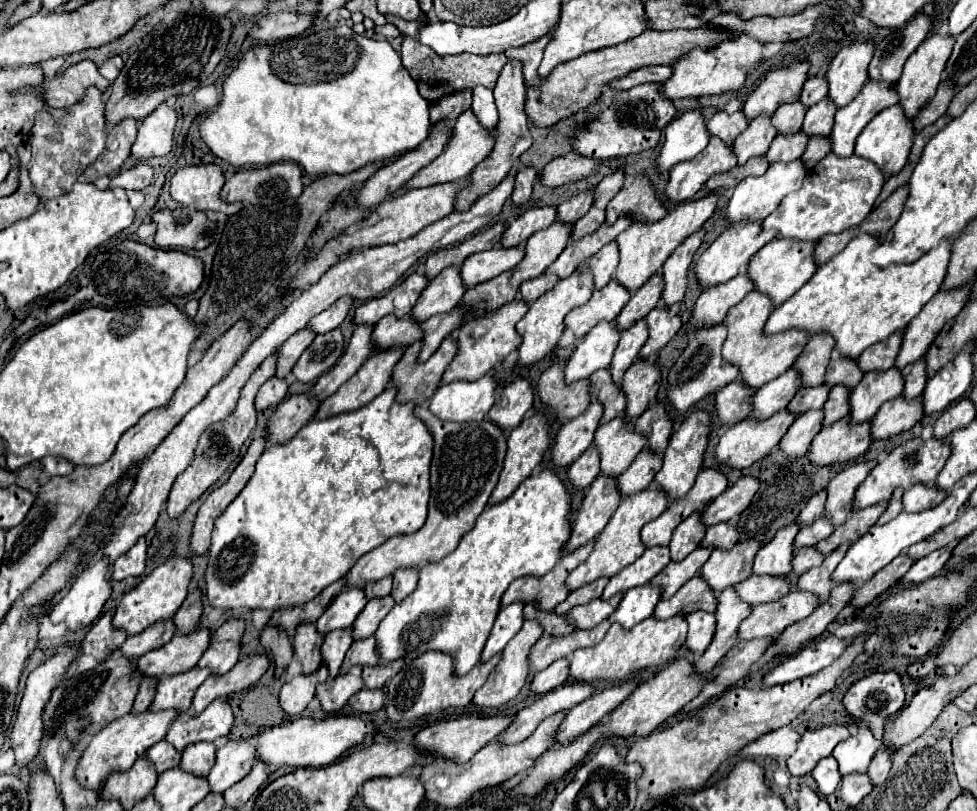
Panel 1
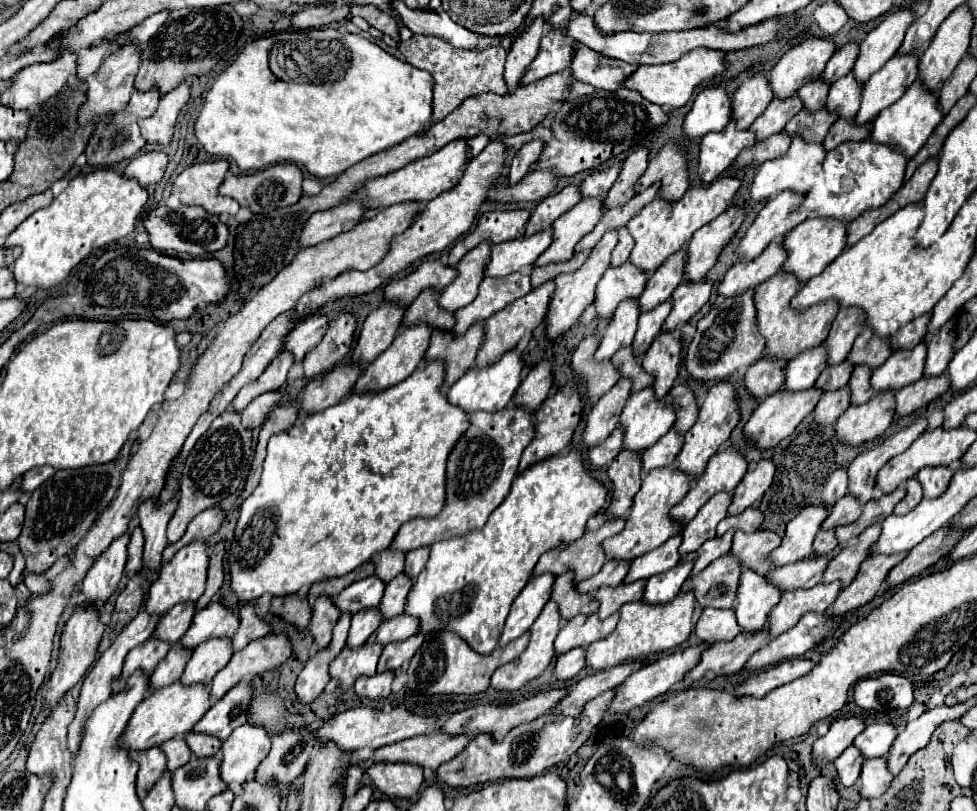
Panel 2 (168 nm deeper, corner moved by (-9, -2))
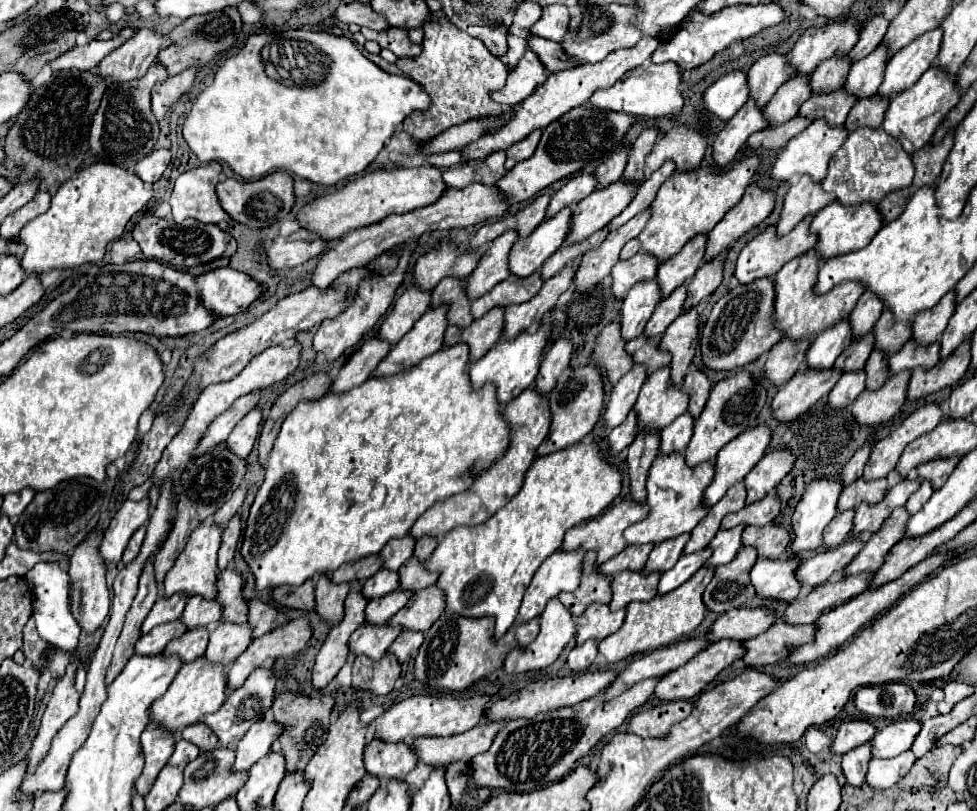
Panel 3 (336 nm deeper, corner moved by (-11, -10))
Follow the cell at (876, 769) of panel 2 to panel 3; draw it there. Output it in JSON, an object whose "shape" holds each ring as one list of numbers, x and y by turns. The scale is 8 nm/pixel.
{"shape":[[912,750,902,752,890,760,876,760,872,758,866,782,874,790,886,790,888,786,894,786,916,762,916,756]]}

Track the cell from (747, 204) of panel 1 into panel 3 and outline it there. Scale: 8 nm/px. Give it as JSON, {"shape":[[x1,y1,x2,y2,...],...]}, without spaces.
{"shape":[[824,118,814,120,804,132,800,132,796,138,792,138,784,150,780,150,776,164,772,168,774,180,778,180,778,182,794,180,796,176,802,176,802,174,810,174,812,180,816,180,816,182,824,180,830,158,836,154,836,150,844,144,846,138,848,138,848,130,844,126,830,126]]}

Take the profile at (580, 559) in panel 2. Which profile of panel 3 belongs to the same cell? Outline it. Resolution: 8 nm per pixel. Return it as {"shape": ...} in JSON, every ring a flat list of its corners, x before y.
{"shape":[[626,498,626,500,622,500,622,502,618,502,618,504,610,506,610,508,606,508,600,516,596,516,596,518,588,520,588,522,584,522,584,524,574,526,572,530,568,530,566,536,564,536,562,548,564,548,564,550,576,550,576,548,596,550,596,552,598,552,598,564,602,564,602,562,606,562,608,558,616,556,620,550,624,550,626,540,624,540,622,532,624,532,630,524,644,520,644,518,648,516,648,512,650,512,650,510,648,510,646,502,636,502,636,500]]}

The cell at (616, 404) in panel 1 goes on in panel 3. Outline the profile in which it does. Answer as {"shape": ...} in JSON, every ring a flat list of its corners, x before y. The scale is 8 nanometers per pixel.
{"shape":[[640,334,634,340,626,342,626,352,634,358,636,364,644,364,648,374,658,370,660,366,666,366,670,362,670,354,658,348,658,342,648,338,646,334]]}

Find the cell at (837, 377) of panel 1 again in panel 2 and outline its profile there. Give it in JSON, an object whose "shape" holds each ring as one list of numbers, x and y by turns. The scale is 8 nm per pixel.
{"shape":[[862,330,862,334,856,338,850,354,848,354,848,362,852,366,868,366,870,370,876,370,878,366,884,364,884,360,892,354,890,346,886,346,886,342,878,342,878,338,874,338,870,334,870,330]]}

